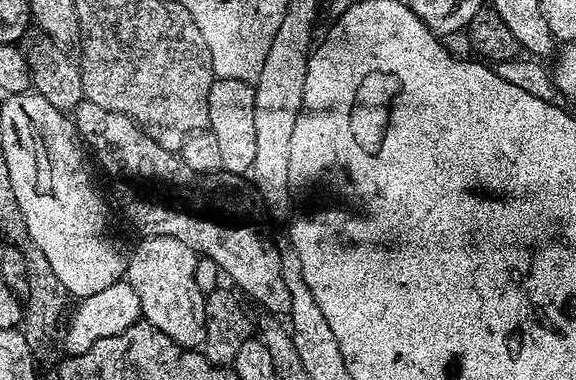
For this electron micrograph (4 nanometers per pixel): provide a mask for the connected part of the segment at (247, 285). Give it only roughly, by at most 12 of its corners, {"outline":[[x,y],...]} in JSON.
{"outline":[[122,111],[77,134],[142,236],[215,261],[288,316],[281,252],[248,178],[201,175]]}

